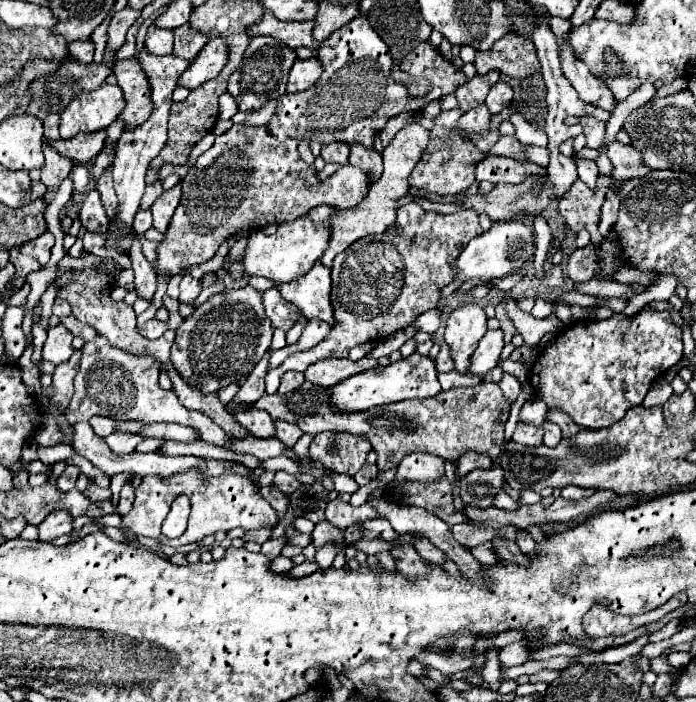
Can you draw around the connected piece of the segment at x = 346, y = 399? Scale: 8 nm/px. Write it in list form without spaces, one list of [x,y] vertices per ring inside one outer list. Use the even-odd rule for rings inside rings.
[[[414,352],[408,358],[390,362],[388,366],[376,366],[372,370],[346,378],[344,382],[340,382],[340,386],[330,388],[332,402],[336,402],[338,410],[360,412],[360,410],[368,410],[374,406],[392,404],[392,402],[400,402],[400,400],[408,400],[408,398],[430,398],[440,392],[440,382],[436,376],[438,376],[438,372],[436,372],[434,360],[430,356],[420,356],[418,352]]]

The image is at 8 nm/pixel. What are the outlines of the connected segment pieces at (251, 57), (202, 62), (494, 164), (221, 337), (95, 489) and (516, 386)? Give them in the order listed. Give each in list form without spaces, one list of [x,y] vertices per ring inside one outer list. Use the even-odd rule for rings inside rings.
[[[268,36],[252,38],[252,42],[248,44],[248,48],[244,52],[244,58],[242,58],[240,66],[228,78],[228,92],[238,102],[238,108],[240,110],[250,110],[250,108],[258,110],[270,98],[282,96],[286,92],[288,72],[290,72],[294,60],[296,60],[294,50],[284,46],[282,42],[276,42],[274,38],[268,38]]]
[[[210,38],[208,44],[200,50],[200,56],[190,62],[190,66],[180,76],[178,84],[184,88],[198,88],[200,84],[216,78],[226,64],[228,46],[222,38]]]
[[[486,156],[476,164],[476,180],[488,182],[510,182],[520,184],[528,174],[544,174],[542,166],[536,166],[528,160],[514,160],[504,156]]]
[[[244,286],[240,290],[224,290],[210,296],[200,308],[196,308],[180,328],[172,344],[172,364],[190,386],[202,392],[216,392],[222,386],[238,382],[246,376],[256,362],[264,356],[272,342],[272,322],[264,312],[262,292]]]
[[[92,484],[90,488],[86,488],[86,490],[84,490],[84,496],[86,496],[90,502],[100,502],[100,500],[110,498],[110,490],[100,488],[98,484]]]
[[[504,374],[504,376],[502,376],[502,380],[500,380],[500,388],[502,388],[504,398],[508,400],[508,404],[514,404],[516,398],[518,398],[518,394],[520,394],[520,390],[522,390],[520,382],[518,382],[512,374]]]

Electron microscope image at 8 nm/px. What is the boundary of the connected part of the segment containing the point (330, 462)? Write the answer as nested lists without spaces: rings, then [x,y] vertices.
[[[322,432],[316,434],[310,444],[312,460],[322,462],[324,468],[354,476],[366,462],[370,442],[364,436],[354,436],[346,432]]]

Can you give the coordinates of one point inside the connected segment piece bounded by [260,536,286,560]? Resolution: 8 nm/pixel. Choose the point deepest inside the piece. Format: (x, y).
(271, 549)

